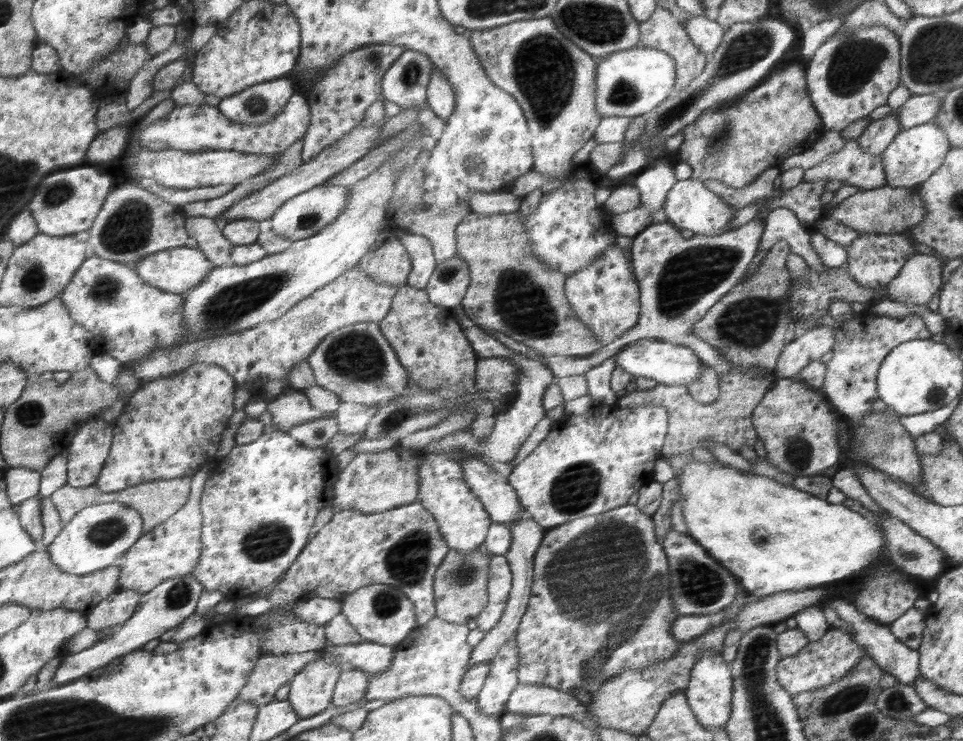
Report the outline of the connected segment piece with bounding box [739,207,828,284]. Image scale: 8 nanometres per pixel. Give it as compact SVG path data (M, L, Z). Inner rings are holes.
M778 207L770 212L770 216L765 219L765 230L761 236L760 247L757 248L757 256L753 258L748 272L742 277L739 284L746 282L758 270L758 266L762 264L762 260L766 258L770 248L781 240L786 240L789 243L792 253L804 257L808 267L818 269L818 271L820 269L828 271L828 266L823 264L821 258L818 258L818 254L814 252L814 248L810 246L811 235L808 231L801 225L792 209Z

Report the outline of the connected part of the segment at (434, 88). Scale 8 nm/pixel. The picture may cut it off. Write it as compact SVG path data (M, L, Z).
M434 66L432 75L428 89L428 105L438 118L446 120L456 108L456 94L440 68Z

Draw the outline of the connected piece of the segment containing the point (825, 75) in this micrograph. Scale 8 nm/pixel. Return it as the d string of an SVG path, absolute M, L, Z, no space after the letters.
M863 26L848 33L834 33L816 49L806 71L809 97L816 107L816 112L821 115L824 130L841 131L868 116L874 108L887 104L890 92L900 84L900 43L898 32L886 26Z

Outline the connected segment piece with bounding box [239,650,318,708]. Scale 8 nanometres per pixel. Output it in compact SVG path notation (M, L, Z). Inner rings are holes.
M317 650L294 652L294 654L263 654L240 694L240 701L256 703L259 708L269 705L276 699L274 695L282 685L293 680L306 665L312 663L318 655Z

